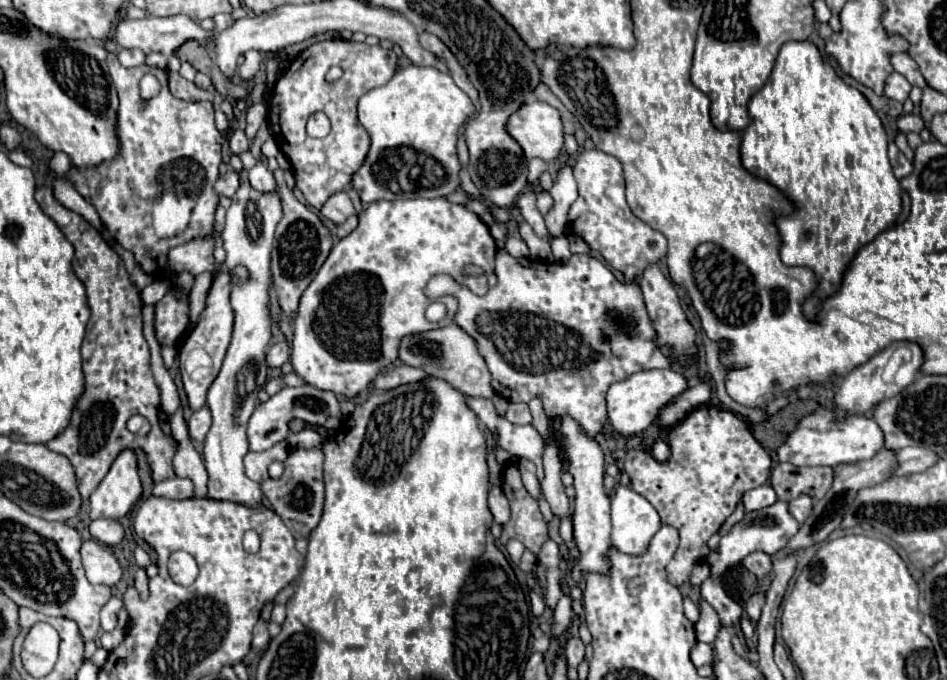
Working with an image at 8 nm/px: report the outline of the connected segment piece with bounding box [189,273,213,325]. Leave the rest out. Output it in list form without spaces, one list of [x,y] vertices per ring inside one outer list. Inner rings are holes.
[[[201,273],[195,277],[195,285],[191,289],[191,323],[195,325],[199,321],[199,315],[201,311],[205,309],[205,299],[207,299],[207,293],[209,293],[209,287],[211,287],[211,273]]]

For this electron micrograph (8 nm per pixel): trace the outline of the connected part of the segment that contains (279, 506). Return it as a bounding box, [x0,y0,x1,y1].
[261,447,323,537]

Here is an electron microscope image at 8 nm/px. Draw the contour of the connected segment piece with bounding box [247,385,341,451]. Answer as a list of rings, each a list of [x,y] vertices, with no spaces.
[[[303,385],[303,387],[285,387],[283,391],[279,391],[277,395],[273,395],[267,403],[261,403],[257,405],[255,413],[251,415],[249,419],[249,429],[247,429],[247,435],[249,435],[249,449],[251,451],[265,451],[269,447],[273,447],[275,443],[283,441],[289,433],[287,429],[287,423],[291,419],[303,419],[305,423],[309,425],[323,425],[329,417],[339,417],[341,411],[339,411],[339,401],[333,393],[329,391],[321,391],[317,387],[311,387],[311,385]]]

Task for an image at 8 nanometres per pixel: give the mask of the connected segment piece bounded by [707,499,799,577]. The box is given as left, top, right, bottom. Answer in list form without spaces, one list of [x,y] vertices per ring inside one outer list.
[[[777,501],[765,509],[759,509],[759,511],[751,511],[751,513],[745,513],[743,521],[739,521],[729,535],[725,535],[721,539],[721,545],[719,545],[719,551],[711,551],[709,557],[707,557],[707,563],[711,567],[711,575],[715,577],[721,577],[731,565],[737,565],[743,561],[745,555],[753,553],[753,551],[765,551],[769,555],[775,555],[779,553],[781,549],[785,549],[787,541],[797,533],[799,529],[799,523],[797,519],[789,513],[789,505],[787,501]]]

